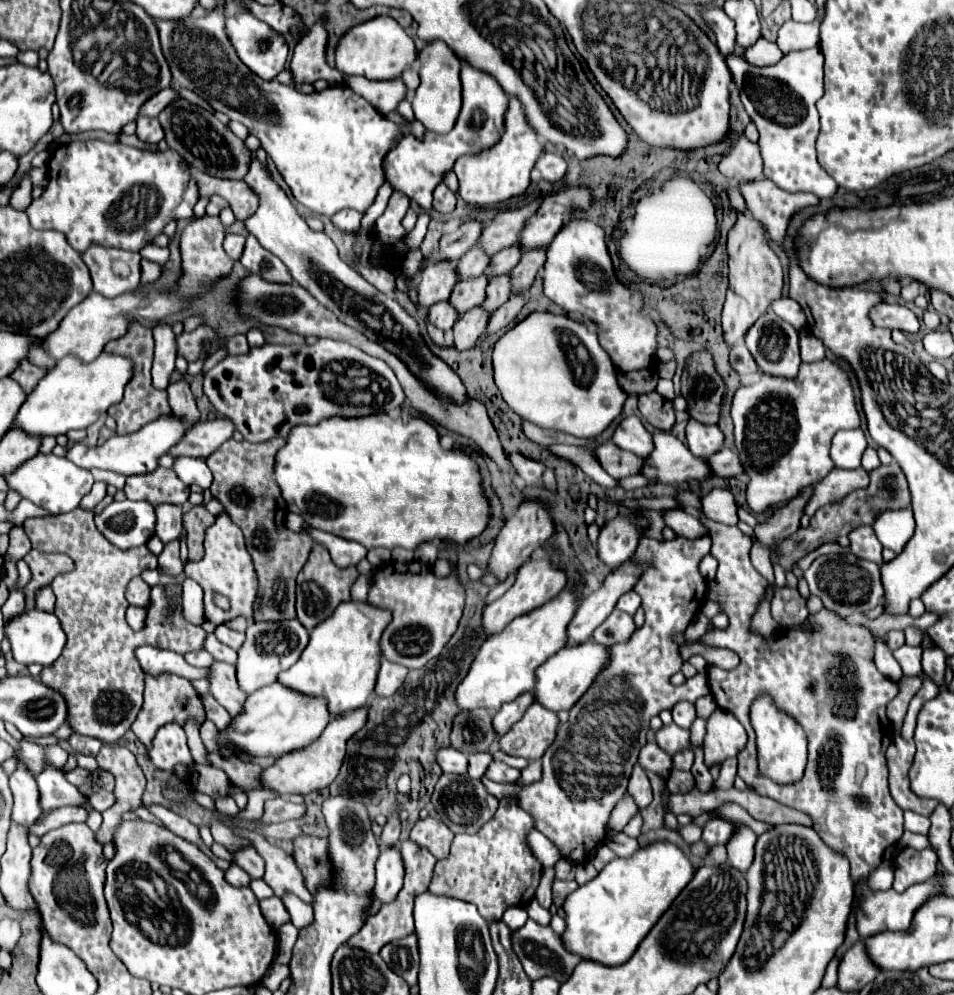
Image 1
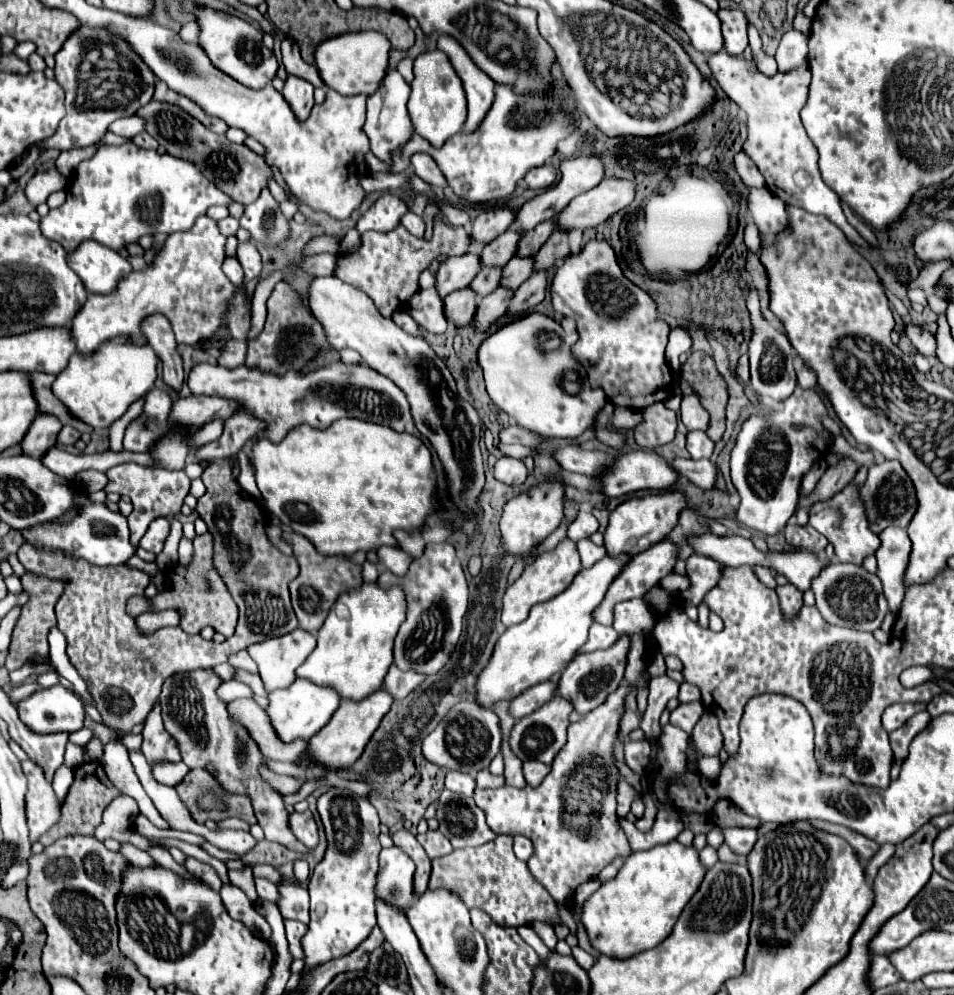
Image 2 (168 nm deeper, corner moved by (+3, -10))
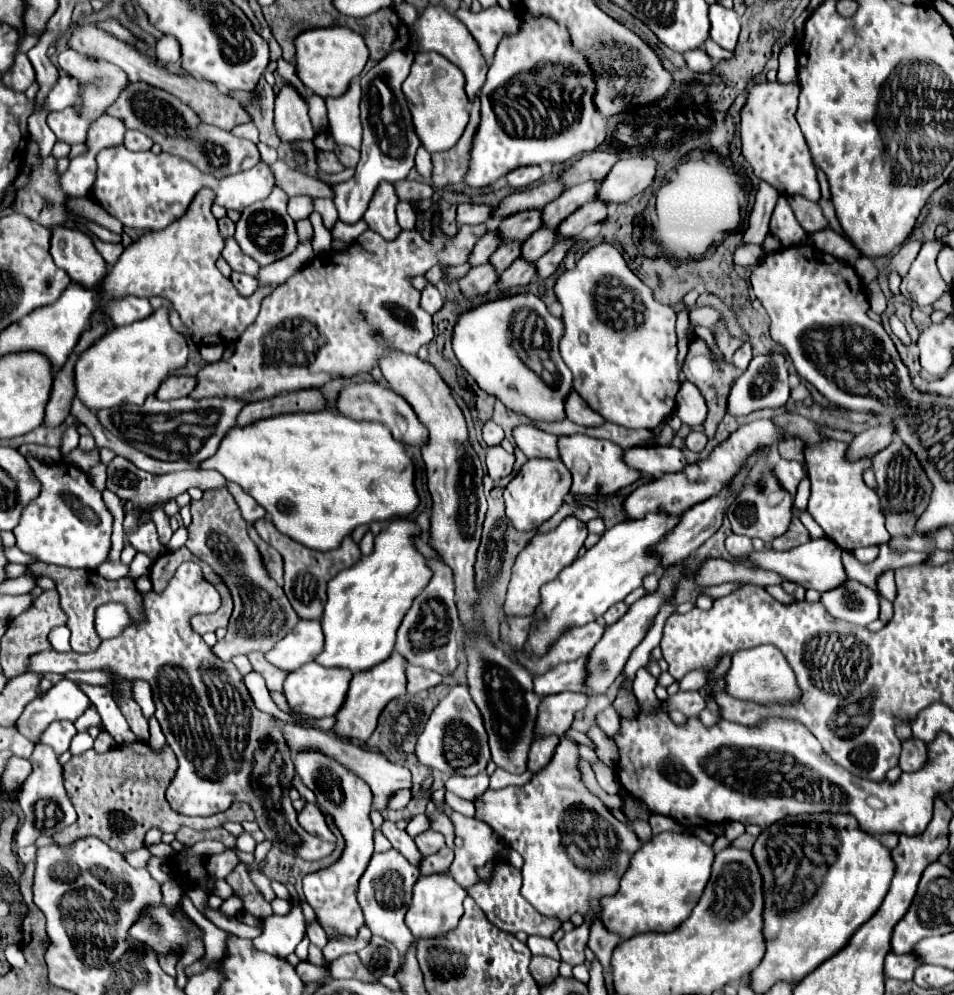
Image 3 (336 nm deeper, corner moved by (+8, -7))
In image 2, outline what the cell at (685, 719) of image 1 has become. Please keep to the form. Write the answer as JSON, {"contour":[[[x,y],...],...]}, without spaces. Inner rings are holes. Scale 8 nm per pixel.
{"contour":[[[701,700],[697,702],[689,702],[689,704],[679,704],[673,712],[671,712],[671,724],[685,730],[687,734],[691,734],[691,730],[695,728],[697,720],[701,718],[701,714],[705,712],[705,706]]]}

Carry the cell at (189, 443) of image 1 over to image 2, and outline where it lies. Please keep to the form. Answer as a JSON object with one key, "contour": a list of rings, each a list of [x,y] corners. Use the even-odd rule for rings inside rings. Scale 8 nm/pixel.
{"contour":[[[241,410],[237,412],[237,416],[231,416],[225,420],[225,430],[219,440],[215,440],[213,444],[207,444],[205,448],[199,448],[195,454],[201,462],[231,458],[245,446],[245,442],[249,442],[257,434],[263,434],[265,428],[267,424],[261,418],[253,416],[251,412]]]}

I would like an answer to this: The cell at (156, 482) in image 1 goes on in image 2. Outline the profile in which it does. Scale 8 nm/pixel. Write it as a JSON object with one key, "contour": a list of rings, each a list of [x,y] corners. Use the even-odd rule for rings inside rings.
{"contour":[[[123,462],[107,470],[109,484],[105,486],[107,492],[117,492],[121,496],[131,498],[133,514],[129,516],[129,532],[131,532],[131,546],[137,548],[141,536],[147,532],[147,526],[161,516],[175,516],[183,506],[183,498],[189,494],[189,476],[183,470],[165,470],[165,468],[145,468],[135,462]]]}

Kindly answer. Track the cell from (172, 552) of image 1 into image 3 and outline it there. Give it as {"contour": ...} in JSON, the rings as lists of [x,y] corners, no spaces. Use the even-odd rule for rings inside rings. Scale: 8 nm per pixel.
{"contour":[[[156,509],[156,511],[152,511],[150,519],[156,523],[156,527],[158,527],[158,535],[160,535],[160,543],[166,547],[166,545],[168,545],[168,541],[172,539],[170,517],[168,517],[168,515],[166,515],[162,509]]]}

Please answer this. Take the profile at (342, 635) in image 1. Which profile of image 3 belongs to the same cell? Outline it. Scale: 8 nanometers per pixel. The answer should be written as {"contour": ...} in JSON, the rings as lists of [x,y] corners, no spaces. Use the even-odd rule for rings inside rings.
{"contour":[[[392,521],[388,529],[376,537],[372,555],[360,557],[352,569],[338,573],[328,583],[328,601],[322,615],[324,649],[314,657],[316,663],[358,673],[376,667],[392,655],[394,635],[402,617],[432,577],[424,557],[412,545],[412,537],[418,533],[412,521]]]}

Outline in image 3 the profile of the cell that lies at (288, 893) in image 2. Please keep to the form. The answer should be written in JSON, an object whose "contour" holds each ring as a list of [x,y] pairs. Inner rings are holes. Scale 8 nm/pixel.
{"contour":[[[300,899],[300,905],[302,905],[302,911],[304,911],[304,919],[306,919],[306,935],[310,939],[310,943],[314,943],[316,947],[324,947],[326,945],[326,935],[324,935],[324,929],[314,921],[314,911],[310,909],[310,905]]]}

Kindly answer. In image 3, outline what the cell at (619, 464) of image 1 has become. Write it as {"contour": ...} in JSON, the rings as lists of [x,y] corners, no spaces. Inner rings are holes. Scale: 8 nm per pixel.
{"contour":[[[520,425],[514,429],[516,445],[522,449],[526,457],[536,459],[560,459],[560,451],[556,449],[556,435],[550,435],[534,425]]]}

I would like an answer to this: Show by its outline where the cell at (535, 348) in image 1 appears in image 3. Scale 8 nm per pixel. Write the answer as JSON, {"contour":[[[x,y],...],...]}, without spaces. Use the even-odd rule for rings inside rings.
{"contour":[[[522,293],[514,297],[502,297],[492,303],[484,303],[478,309],[472,309],[464,315],[460,315],[456,327],[454,327],[454,337],[452,337],[452,349],[460,361],[460,365],[474,377],[474,381],[490,395],[500,399],[510,411],[524,415],[530,421],[564,421],[564,401],[568,393],[572,391],[572,373],[564,365],[560,353],[558,353],[558,341],[564,335],[564,323],[556,317],[552,317],[546,309],[546,305],[532,293]],[[518,309],[530,309],[538,313],[546,321],[546,329],[550,333],[550,359],[554,361],[560,383],[558,385],[546,385],[542,377],[538,377],[530,367],[522,363],[518,353],[512,347],[512,333],[510,333],[510,323],[512,317]]]}

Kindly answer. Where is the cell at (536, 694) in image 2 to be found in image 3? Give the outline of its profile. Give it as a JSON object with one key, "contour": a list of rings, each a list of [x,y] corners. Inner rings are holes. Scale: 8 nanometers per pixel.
{"contour":[[[586,657],[572,663],[560,663],[542,675],[534,675],[534,693],[538,693],[540,697],[548,697],[562,691],[582,691],[582,681],[586,677],[584,665]]]}

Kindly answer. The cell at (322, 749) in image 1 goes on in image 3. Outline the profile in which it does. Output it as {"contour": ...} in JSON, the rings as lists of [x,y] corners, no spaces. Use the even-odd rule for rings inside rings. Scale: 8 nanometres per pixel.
{"contour":[[[392,653],[384,663],[376,665],[370,671],[364,673],[356,673],[350,681],[350,689],[346,693],[344,705],[340,707],[340,711],[334,715],[336,717],[336,725],[332,727],[332,731],[346,741],[354,741],[354,743],[366,743],[368,737],[372,735],[372,731],[376,729],[376,721],[378,715],[382,713],[382,709],[396,697],[406,693],[406,677],[404,677],[404,659],[398,653]]]}

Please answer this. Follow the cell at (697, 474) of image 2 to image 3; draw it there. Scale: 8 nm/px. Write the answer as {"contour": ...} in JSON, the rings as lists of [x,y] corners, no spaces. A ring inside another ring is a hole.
{"contour":[[[654,445],[654,447],[632,447],[624,453],[624,459],[630,467],[640,469],[640,473],[650,477],[660,477],[666,473],[676,473],[688,465],[682,449],[672,445]]]}

